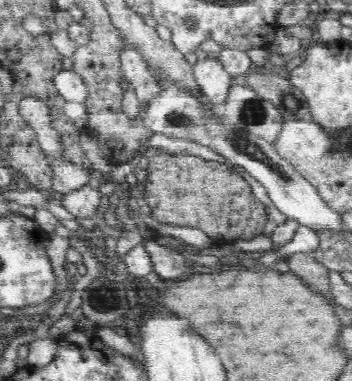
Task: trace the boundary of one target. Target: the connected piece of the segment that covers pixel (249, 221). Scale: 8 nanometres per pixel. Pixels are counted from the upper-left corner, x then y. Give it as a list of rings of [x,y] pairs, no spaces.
[[[149,148],[144,156],[148,159],[149,171],[144,183],[144,195],[152,212],[151,217],[157,222],[167,223],[172,227],[199,229],[208,235],[214,247],[234,243],[236,240],[252,240],[263,232],[267,223],[265,206],[252,194],[250,184],[226,164],[188,154],[170,155],[156,148]]]

